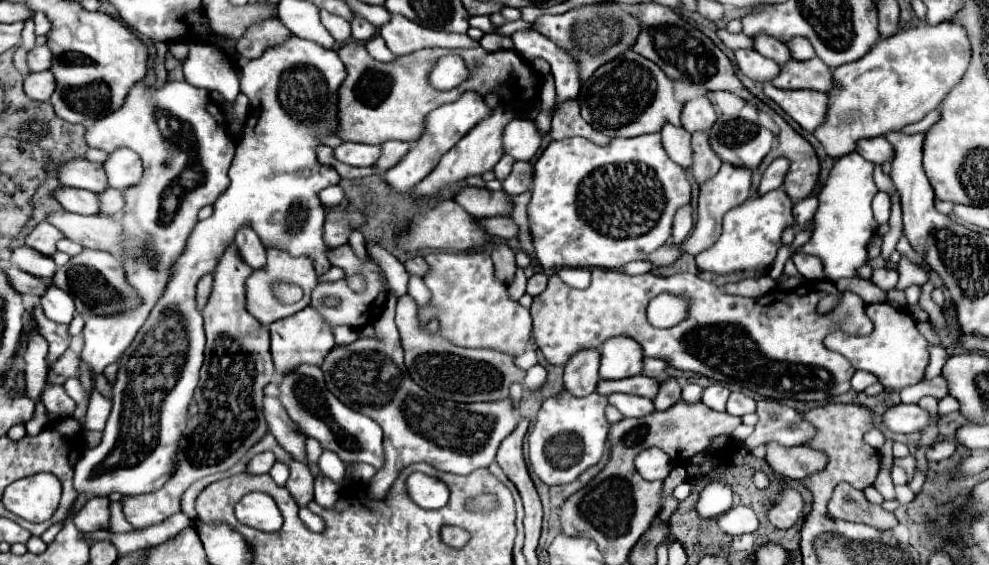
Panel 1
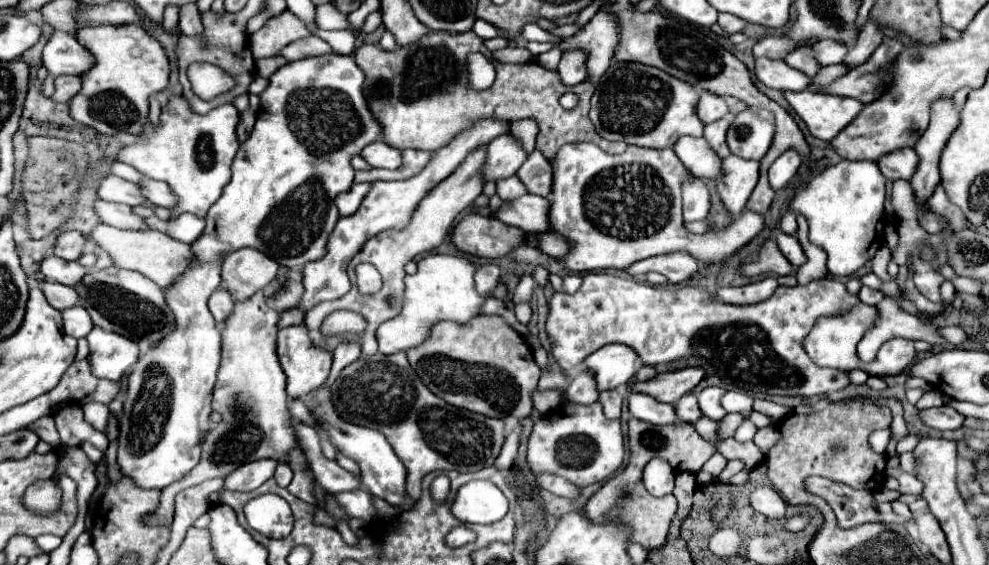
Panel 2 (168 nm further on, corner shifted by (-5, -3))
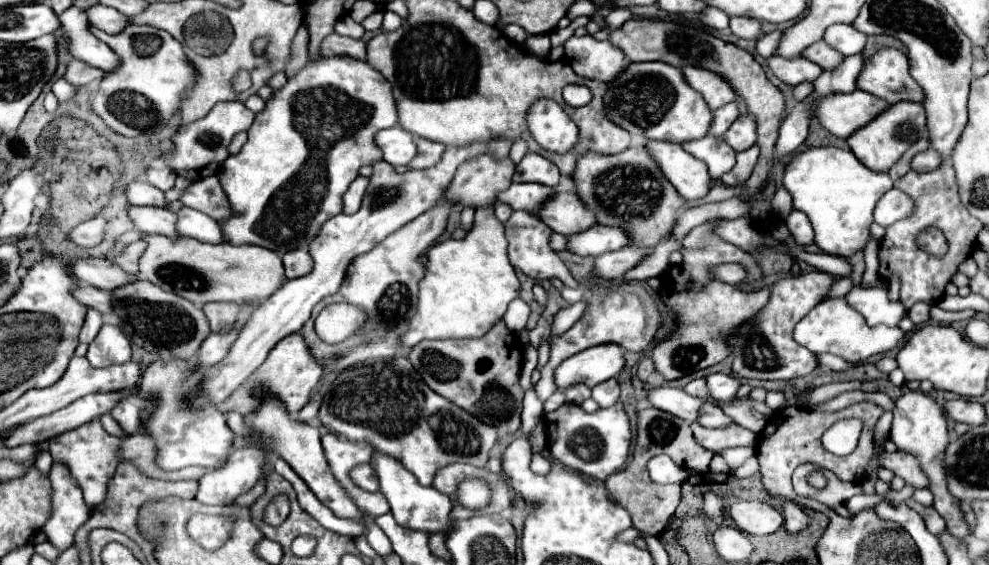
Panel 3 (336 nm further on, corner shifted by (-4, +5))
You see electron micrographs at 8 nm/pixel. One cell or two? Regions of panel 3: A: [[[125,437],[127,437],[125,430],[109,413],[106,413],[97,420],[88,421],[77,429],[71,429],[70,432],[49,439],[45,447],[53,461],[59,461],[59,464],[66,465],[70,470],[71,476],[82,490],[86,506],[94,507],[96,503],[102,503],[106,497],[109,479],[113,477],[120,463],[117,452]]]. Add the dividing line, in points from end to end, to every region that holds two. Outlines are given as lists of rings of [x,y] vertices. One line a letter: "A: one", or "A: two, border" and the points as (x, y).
A: two, border (98, 419), (104, 429), (122, 439)

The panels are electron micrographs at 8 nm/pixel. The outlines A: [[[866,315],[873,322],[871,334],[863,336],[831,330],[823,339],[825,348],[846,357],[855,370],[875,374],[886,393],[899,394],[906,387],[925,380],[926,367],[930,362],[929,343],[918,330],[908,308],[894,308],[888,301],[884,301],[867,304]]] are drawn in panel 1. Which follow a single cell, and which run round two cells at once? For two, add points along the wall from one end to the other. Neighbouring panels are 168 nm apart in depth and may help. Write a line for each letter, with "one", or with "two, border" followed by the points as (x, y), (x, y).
A: one

